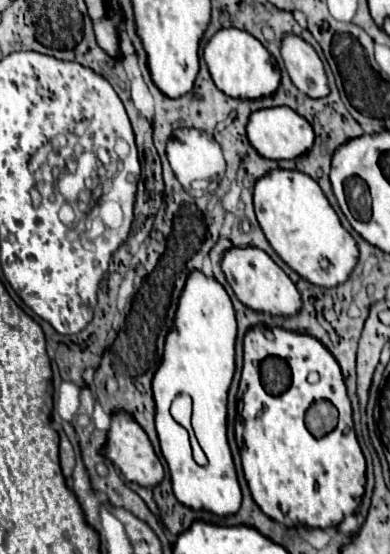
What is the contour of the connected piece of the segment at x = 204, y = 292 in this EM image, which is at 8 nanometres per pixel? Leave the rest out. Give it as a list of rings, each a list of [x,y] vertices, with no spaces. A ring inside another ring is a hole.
[[[190,271],[178,299],[174,327],[166,335],[162,361],[152,379],[152,391],[156,401],[156,425],[168,425],[168,429],[172,425],[172,399],[180,393],[194,399],[194,431],[208,457],[208,465],[200,467],[192,457],[184,459],[180,449],[176,449],[176,441],[172,441],[172,429],[168,439],[162,435],[160,447],[170,469],[176,499],[186,507],[212,511],[216,515],[234,515],[242,499],[226,439],[226,395],[234,375],[234,341],[236,319],[226,289],[214,277],[206,277],[202,271]]]

